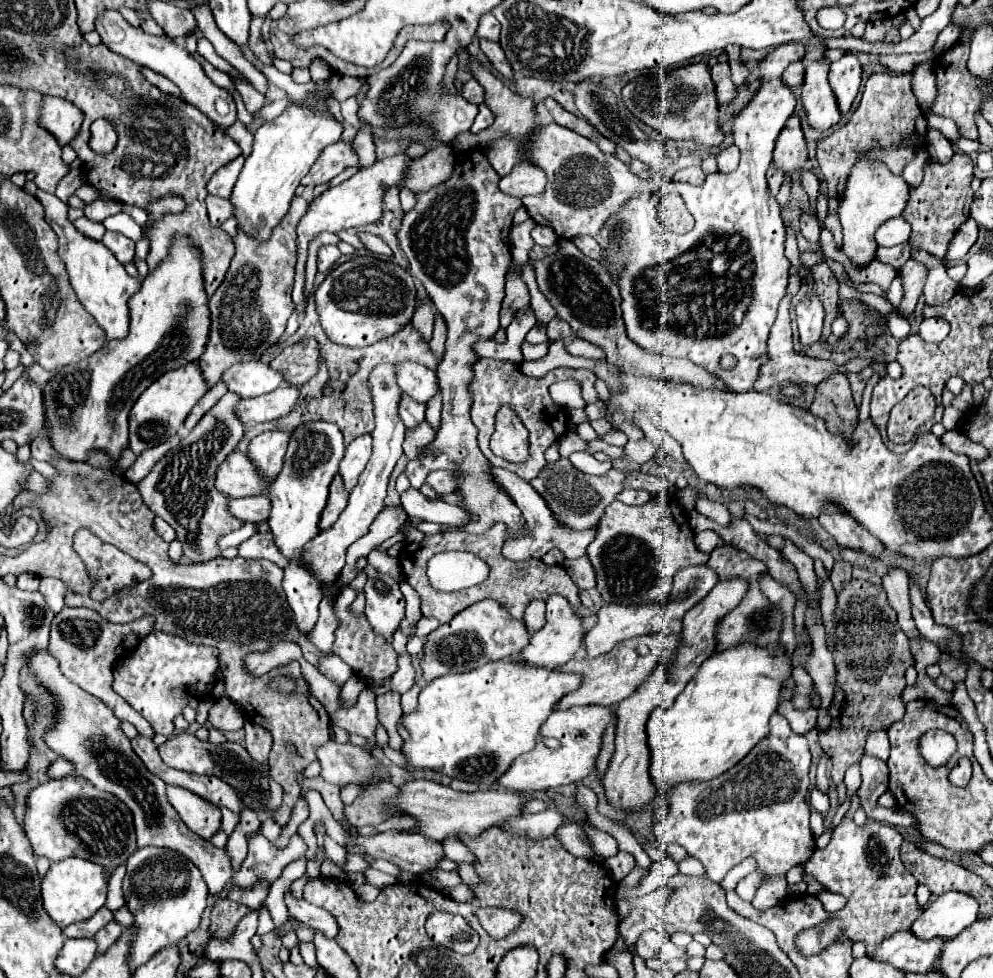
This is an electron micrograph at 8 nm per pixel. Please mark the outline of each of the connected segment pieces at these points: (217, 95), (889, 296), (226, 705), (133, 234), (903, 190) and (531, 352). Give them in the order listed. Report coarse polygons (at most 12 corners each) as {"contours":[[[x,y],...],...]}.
{"contours":[[[118,10],[96,18],[116,54],[172,80],[220,128],[236,122],[232,96],[164,36],[130,26]],[[900,276],[884,292],[884,300],[896,306],[902,300]],[[230,698],[214,702],[208,722],[220,732],[242,730],[246,716]],[[124,212],[106,218],[106,230],[122,232],[135,243],[142,238],[140,228]],[[862,154],[838,216],[856,268],[874,260],[874,232],[902,214],[910,186]],[[522,342],[524,360],[546,356],[548,344]]]}

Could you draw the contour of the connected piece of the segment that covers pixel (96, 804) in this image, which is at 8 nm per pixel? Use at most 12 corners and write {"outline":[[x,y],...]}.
{"outline":[[66,776],[26,798],[36,856],[116,868],[136,850],[124,802]]}

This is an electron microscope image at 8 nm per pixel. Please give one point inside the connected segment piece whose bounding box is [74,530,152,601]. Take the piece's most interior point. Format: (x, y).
(112, 571)

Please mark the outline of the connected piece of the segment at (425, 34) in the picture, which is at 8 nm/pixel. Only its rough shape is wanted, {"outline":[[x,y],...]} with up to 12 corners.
{"outline":[[446,22],[432,26],[404,26],[392,52],[380,64],[388,68],[400,56],[404,44],[412,40],[442,40]]}

